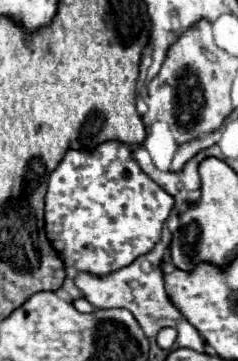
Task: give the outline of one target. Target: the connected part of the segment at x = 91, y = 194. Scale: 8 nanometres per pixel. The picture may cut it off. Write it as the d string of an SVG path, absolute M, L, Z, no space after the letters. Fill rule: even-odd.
M105 142L101 146L97 146L95 150L91 152L83 152L83 150L69 150L65 154L65 158L61 160L61 164L57 166L57 170L49 176L49 188L47 188L47 196L45 196L45 230L47 230L47 236L49 240L53 242L53 246L57 248L57 252L61 254L63 262L67 268L77 268L77 270L83 270L83 272L91 272L91 274L97 274L97 276L105 276L113 270L119 270L127 264L131 264L137 256L143 256L147 254L159 240L161 240L161 228L163 228L163 222L167 220L167 216L171 214L171 208L173 208L173 198L163 190L159 188L141 168L135 160L131 160L131 152L125 144L121 142Z

